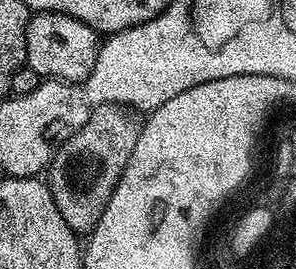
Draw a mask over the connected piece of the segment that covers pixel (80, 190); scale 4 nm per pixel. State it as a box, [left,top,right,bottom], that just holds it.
[47,105,142,235]

